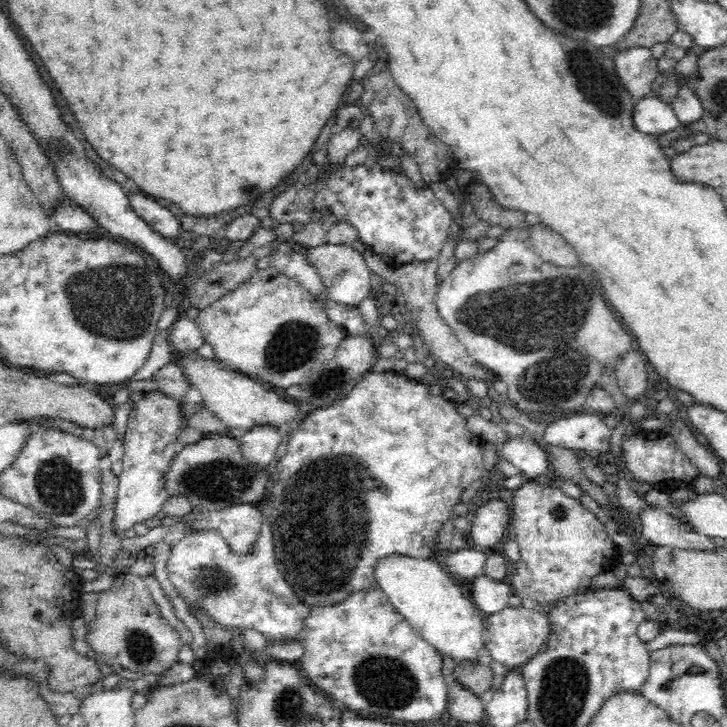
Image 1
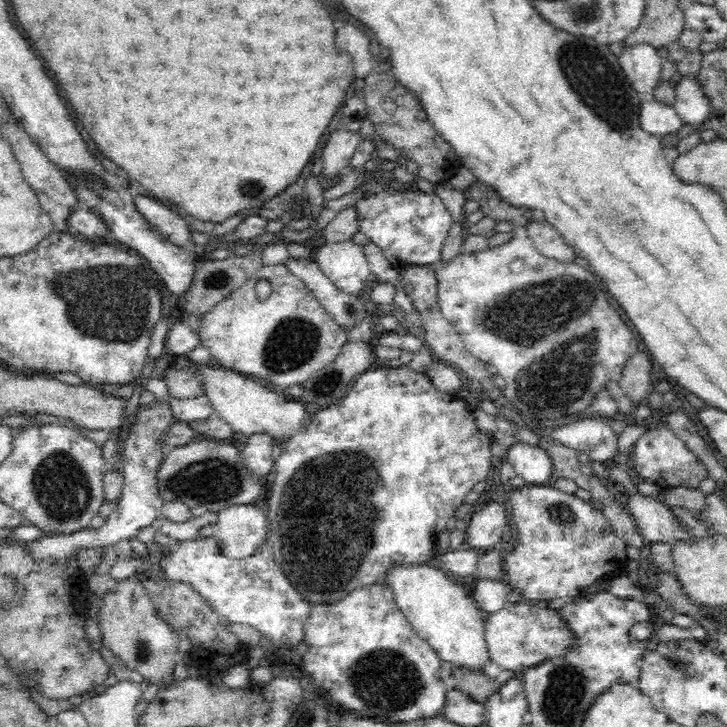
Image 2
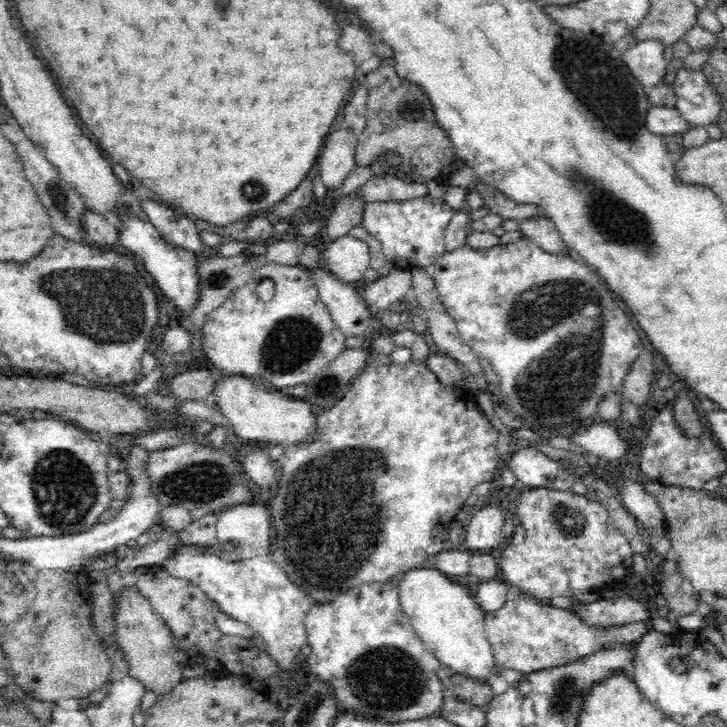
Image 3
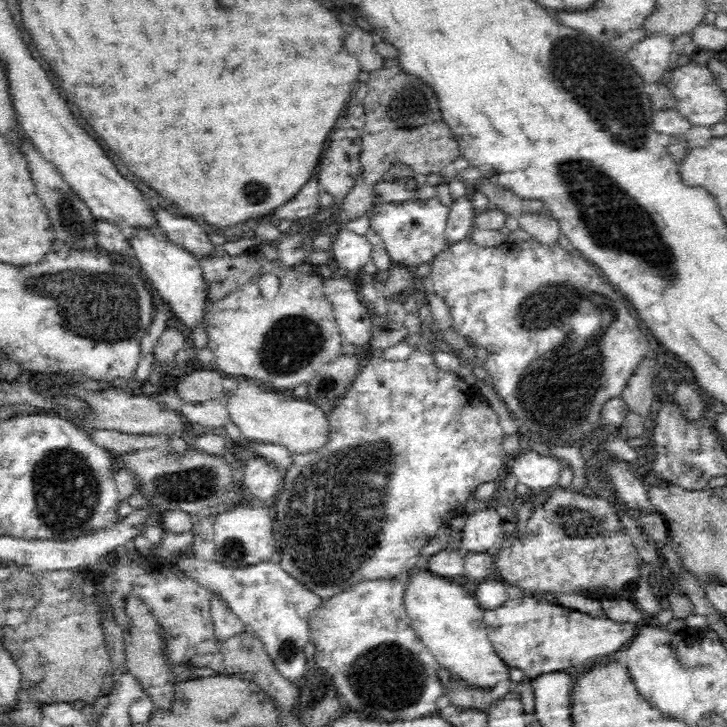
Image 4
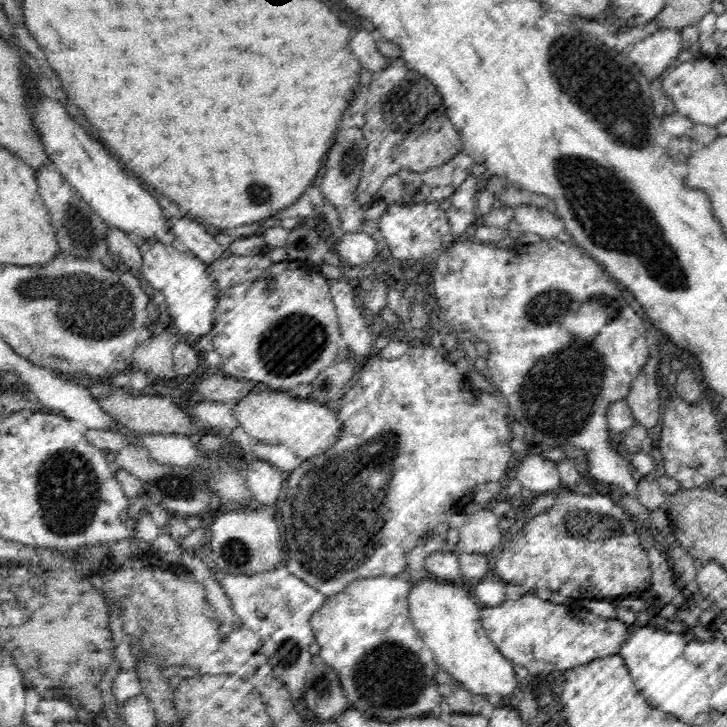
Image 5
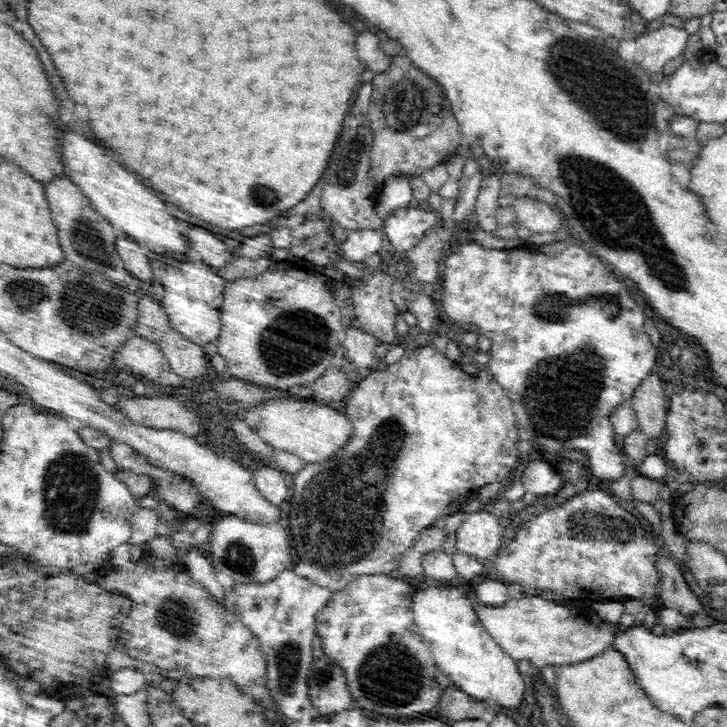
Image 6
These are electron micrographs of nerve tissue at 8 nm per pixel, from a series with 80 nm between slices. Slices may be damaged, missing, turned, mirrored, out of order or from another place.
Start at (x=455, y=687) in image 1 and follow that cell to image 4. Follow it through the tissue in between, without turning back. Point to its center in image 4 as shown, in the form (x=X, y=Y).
(x=472, y=725)

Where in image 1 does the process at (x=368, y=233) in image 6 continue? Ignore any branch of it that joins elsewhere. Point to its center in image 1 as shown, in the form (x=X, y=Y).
(x=342, y=268)

